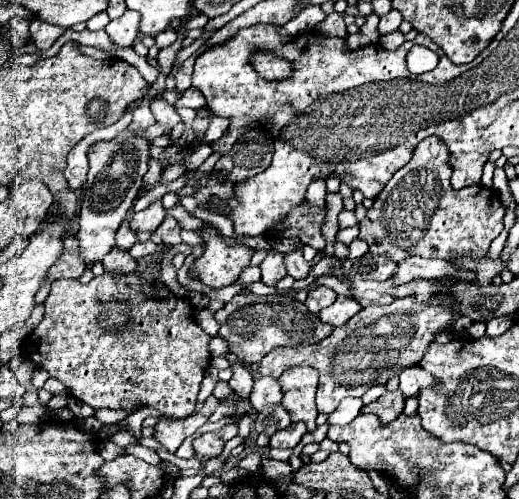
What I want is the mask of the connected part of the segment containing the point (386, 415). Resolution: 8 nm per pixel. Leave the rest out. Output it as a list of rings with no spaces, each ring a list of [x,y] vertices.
[[[386,390],[376,402],[362,408],[362,412],[366,412],[366,414],[376,414],[380,418],[380,422],[384,422],[384,424],[390,424],[394,418],[398,418],[398,414],[402,414],[402,410],[404,410],[404,398],[402,398],[400,390],[394,390],[394,392]]]

